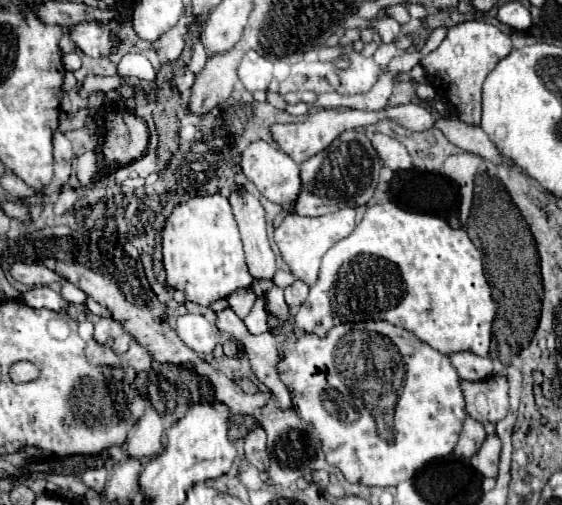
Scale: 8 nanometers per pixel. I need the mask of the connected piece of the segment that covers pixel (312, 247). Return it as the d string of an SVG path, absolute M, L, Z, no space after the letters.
M342 208L334 214L326 214L326 216L318 216L318 218L304 218L304 216L298 216L298 214L288 214L282 220L282 224L276 228L274 240L276 240L276 244L282 252L284 262L290 266L294 278L304 280L308 286L312 286L316 282L322 256L338 240L350 236L350 232L354 228L356 228L356 222L354 222L354 210L352 208Z

